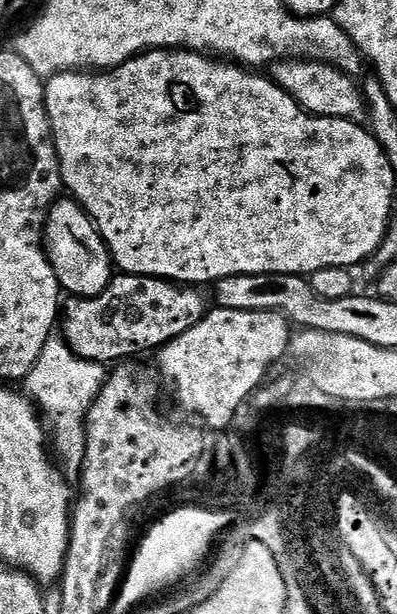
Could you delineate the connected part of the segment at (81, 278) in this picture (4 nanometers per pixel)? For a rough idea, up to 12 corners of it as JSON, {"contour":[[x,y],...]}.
{"contour":[[69,195],[46,216],[44,244],[70,297],[116,276],[106,240]]}

